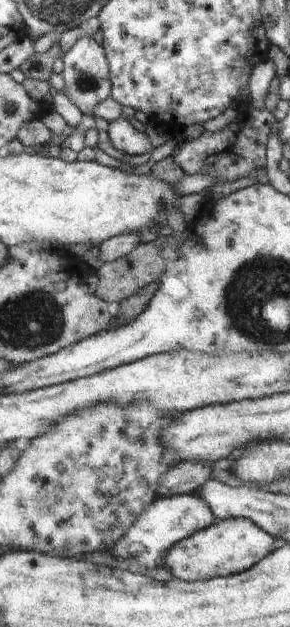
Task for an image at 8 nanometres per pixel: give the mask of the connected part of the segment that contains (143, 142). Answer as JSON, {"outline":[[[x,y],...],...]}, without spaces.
{"outline":[[[127,119],[110,121],[107,133],[114,148],[140,160],[148,157],[153,150],[146,133],[138,131]]]}

